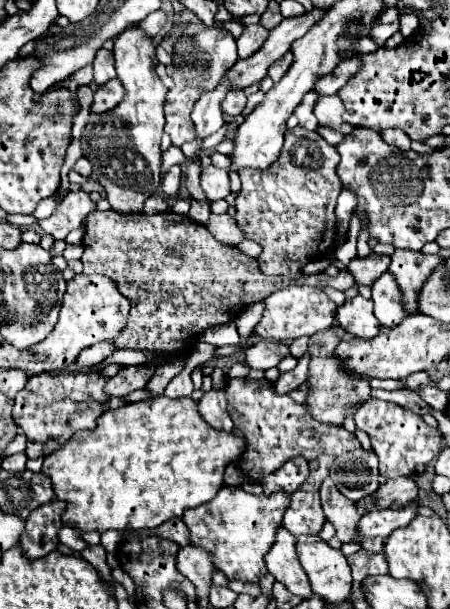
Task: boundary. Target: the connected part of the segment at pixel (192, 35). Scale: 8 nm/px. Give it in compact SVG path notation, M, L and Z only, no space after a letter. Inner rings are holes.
M189 24L187 30L179 32L179 40L173 50L173 66L183 74L183 76L173 76L175 86L167 92L165 98L165 132L171 136L171 142L175 146L181 146L183 142L195 140L195 130L191 122L191 110L203 90L213 90L221 76L237 62L235 54L235 38L231 32L223 30L221 26L205 26L205 24Z

